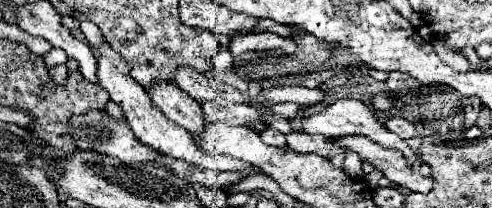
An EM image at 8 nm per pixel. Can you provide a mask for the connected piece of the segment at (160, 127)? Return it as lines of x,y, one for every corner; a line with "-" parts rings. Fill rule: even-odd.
103,42
101,46
89,46
89,48
91,48
91,52
93,52
95,58
97,58
97,78
99,78
99,86
103,86
103,88
109,92
111,100
121,106
121,110
123,110
127,122
131,124
135,136
137,136
143,144
147,144
149,148
153,148
153,150
157,150
157,152
163,152
163,154
167,154
167,156
181,158
181,160
191,162
191,164
195,164
195,166
199,166
199,168
205,168
205,170
215,170
215,166
217,166
219,170
235,170
235,172
251,174
251,170
249,170
245,164
239,164
239,160
231,160
231,158
227,158
227,156
215,156
215,158
213,158
213,156
207,156
205,152
199,152
199,148
195,148
195,144
193,144
191,134
189,134
185,128
181,128
179,124
175,124
175,122
171,122
169,118
165,118
163,112
151,104
145,88
131,78
131,74
129,74
129,70
131,70
129,64
127,64
127,62
119,56
119,52
115,52
107,42

